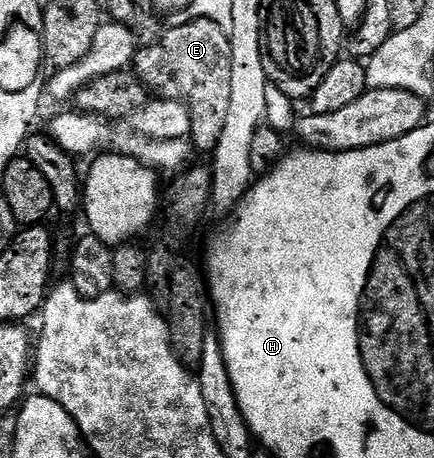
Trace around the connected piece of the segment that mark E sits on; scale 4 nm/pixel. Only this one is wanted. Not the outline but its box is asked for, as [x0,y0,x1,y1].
[135,19,231,153]

